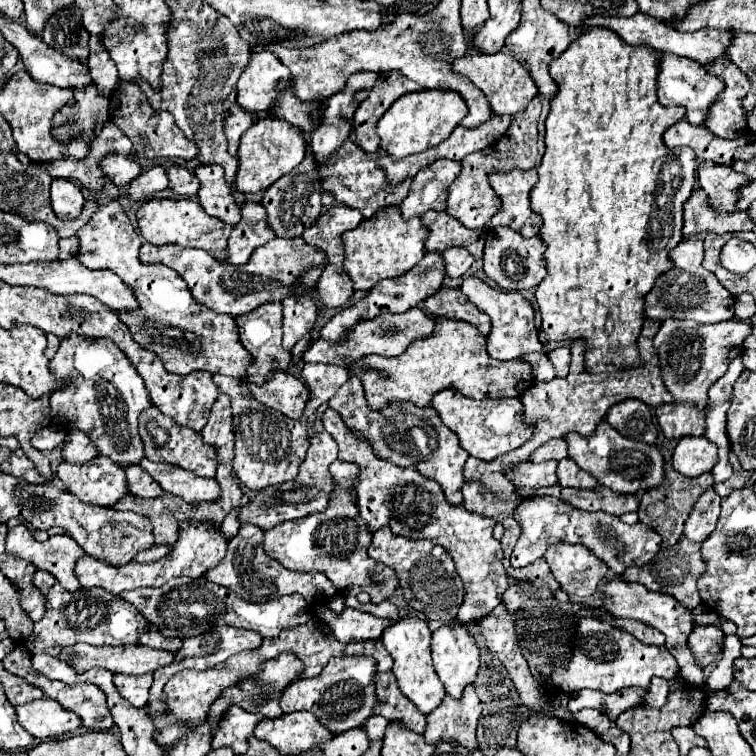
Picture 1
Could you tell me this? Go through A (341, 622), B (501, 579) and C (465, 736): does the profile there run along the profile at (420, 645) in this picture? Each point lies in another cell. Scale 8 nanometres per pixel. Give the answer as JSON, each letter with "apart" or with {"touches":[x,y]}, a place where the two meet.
{"A":{"touches":[384,630]},"B":"apart","C":{"touches":[436,706]}}

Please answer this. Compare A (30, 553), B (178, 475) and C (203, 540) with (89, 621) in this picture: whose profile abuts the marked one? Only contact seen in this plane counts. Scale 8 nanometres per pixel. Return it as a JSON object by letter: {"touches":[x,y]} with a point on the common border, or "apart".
{"A":{"touches":[58,580]},"B":"apart","C":{"touches":[102,589]}}

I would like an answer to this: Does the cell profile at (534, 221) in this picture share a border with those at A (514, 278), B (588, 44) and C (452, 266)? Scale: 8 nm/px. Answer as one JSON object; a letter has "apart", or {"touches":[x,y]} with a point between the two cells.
{"A":{"touches":[515,230]},"B":{"touches":[530,203]},"C":"apart"}

